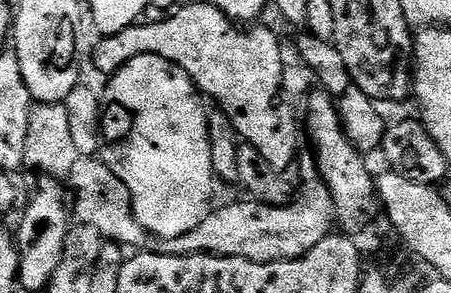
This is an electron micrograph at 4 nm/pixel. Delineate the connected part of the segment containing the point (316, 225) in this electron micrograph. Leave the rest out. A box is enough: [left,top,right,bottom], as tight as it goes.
[67,156,335,261]

